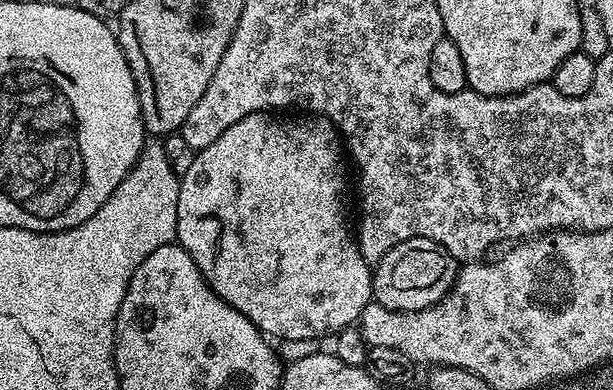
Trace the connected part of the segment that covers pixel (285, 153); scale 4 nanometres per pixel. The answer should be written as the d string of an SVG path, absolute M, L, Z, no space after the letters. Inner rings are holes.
M262 112L249 114L245 118L241 118L239 122L233 122L233 126L229 126L229 130L225 130L210 144L208 148L200 148L194 153L195 161L188 166L187 173L185 171L182 173L179 182L179 197L177 198L177 226L175 227L175 234L177 237L177 243L180 244L182 248L186 248L187 253L190 254L190 256L197 258L199 270L203 273L203 276L207 280L207 284L211 287L211 291L214 292L216 296L220 296L220 298L229 306L238 308L241 314L245 314L245 318L249 318L259 327L260 332L271 338L274 338L274 336L280 336L283 340L315 340L318 336L325 335L326 332L329 332L329 334L335 334L348 325L354 325L356 321L362 317L364 310L367 309L368 304L372 303L373 300L371 295L373 268L372 265L367 263L365 257L359 253L359 246L356 237L353 235L352 229L351 232L347 229L347 220L343 217L343 196L339 193L343 188L343 168L339 163L342 162L344 153L341 151L341 140L337 135L336 129L323 118L307 118L311 120L274 120L271 116L274 115L264 114Z

